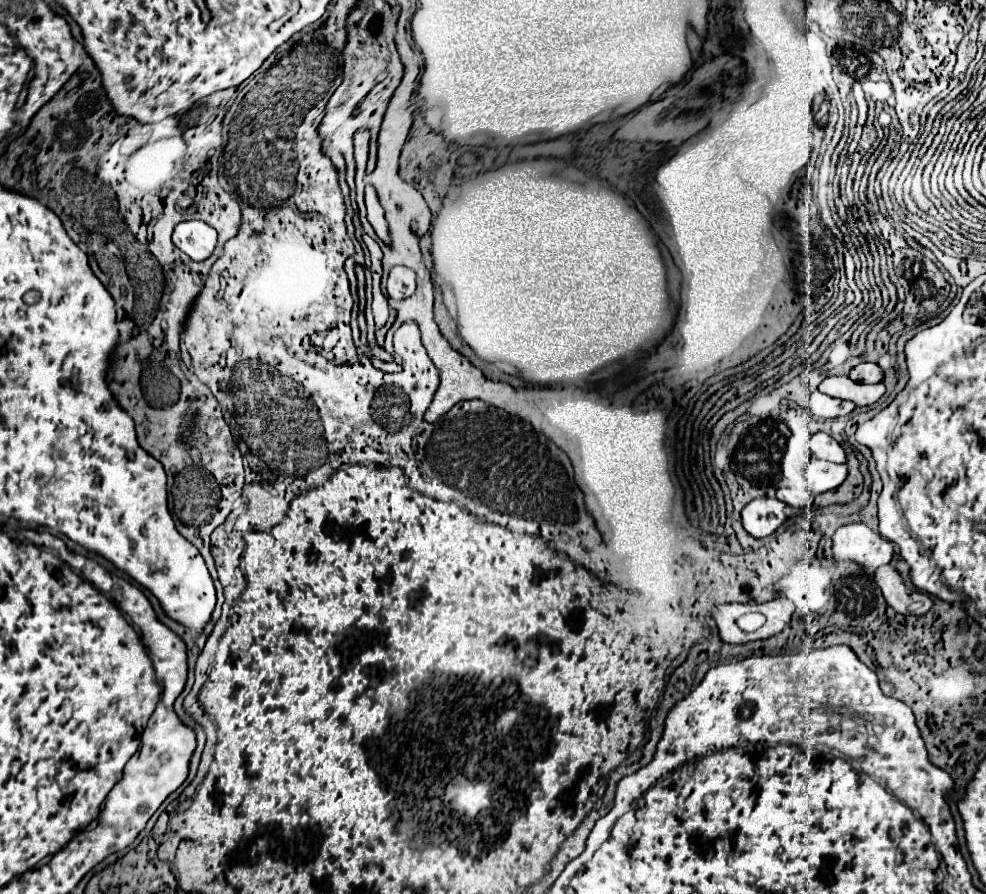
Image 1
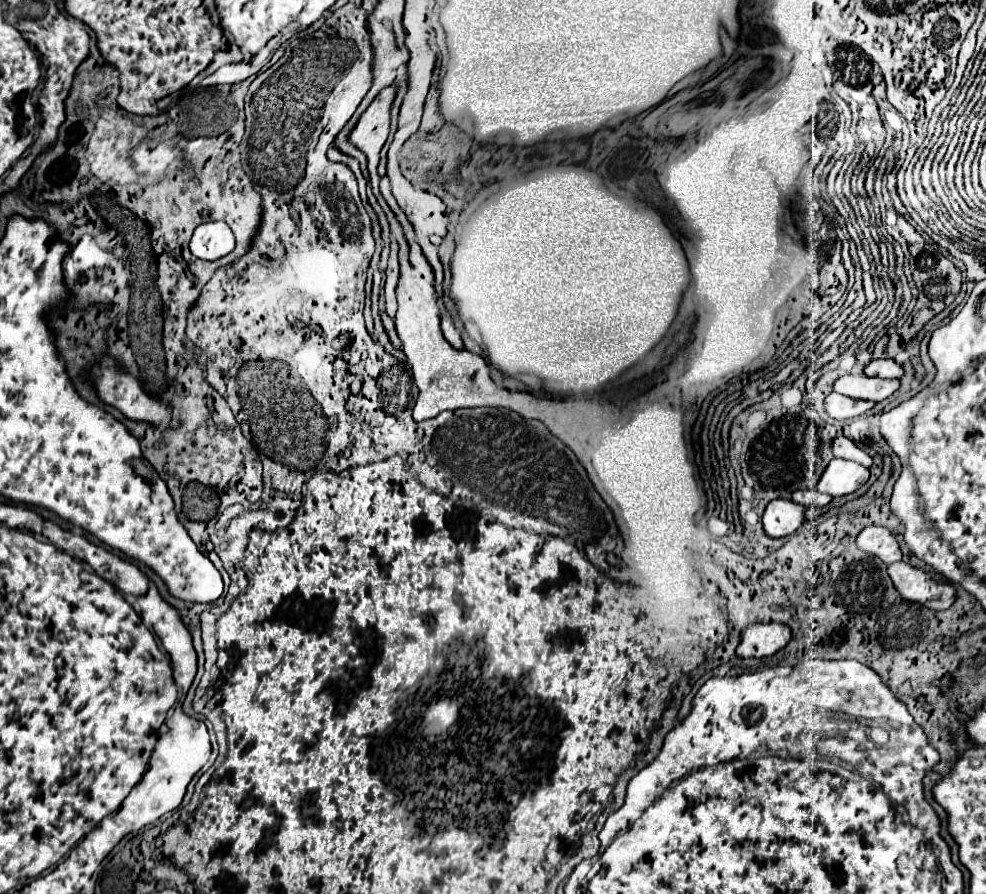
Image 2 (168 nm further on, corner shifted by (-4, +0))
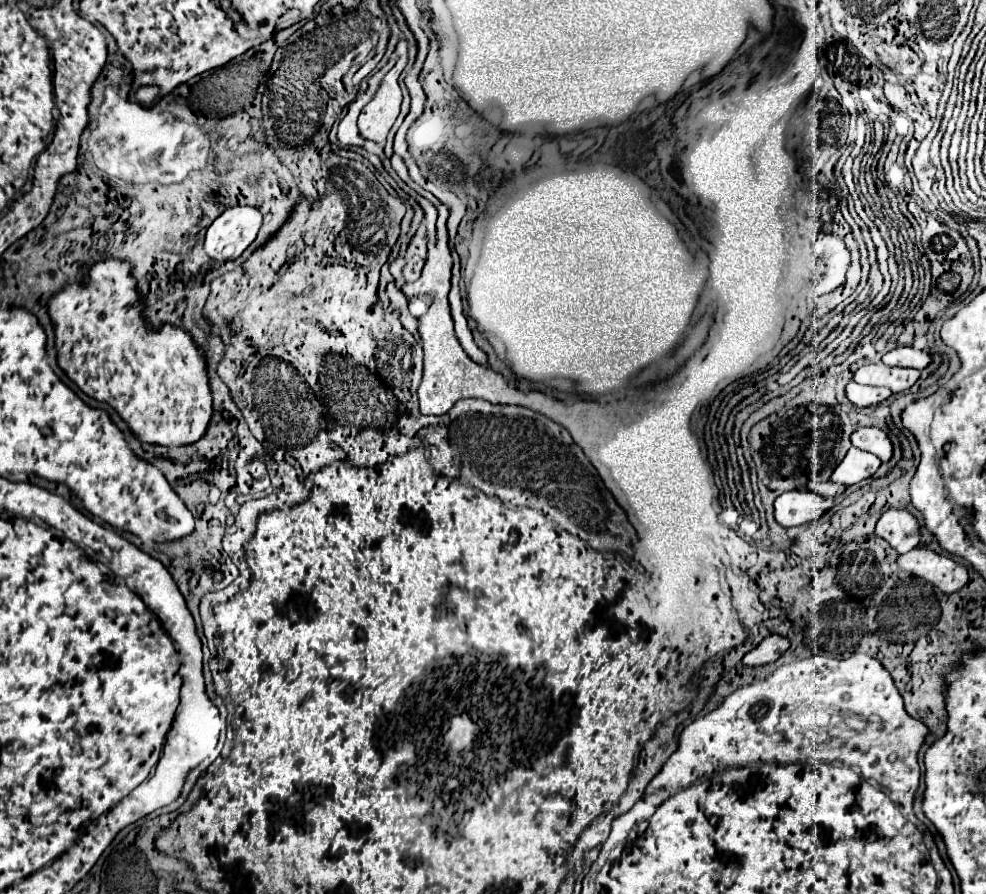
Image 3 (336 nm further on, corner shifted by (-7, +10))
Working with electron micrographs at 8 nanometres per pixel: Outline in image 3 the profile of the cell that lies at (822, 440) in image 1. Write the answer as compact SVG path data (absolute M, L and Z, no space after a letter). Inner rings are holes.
M861 427L861 429L853 431L851 443L857 449L863 449L863 451L877 455L881 461L889 461L891 453L893 453L893 447L891 447L887 433L881 431L879 427Z

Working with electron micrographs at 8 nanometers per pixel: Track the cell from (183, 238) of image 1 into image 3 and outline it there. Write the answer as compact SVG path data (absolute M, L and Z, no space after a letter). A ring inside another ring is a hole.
M229 207L207 227L203 249L217 261L235 259L251 245L259 225L261 213L255 207Z

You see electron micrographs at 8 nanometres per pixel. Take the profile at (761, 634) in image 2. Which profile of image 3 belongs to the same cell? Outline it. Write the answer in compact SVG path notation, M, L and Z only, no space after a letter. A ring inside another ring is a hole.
M771 633L755 649L751 649L743 657L743 665L757 667L757 665L763 665L763 663L777 661L787 649L789 649L789 639L787 637L781 637L777 633Z

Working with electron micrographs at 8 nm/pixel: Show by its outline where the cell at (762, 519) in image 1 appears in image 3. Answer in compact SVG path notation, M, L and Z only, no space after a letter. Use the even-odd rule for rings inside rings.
M809 489L787 491L775 499L775 521L783 527L813 523L825 513L825 499Z

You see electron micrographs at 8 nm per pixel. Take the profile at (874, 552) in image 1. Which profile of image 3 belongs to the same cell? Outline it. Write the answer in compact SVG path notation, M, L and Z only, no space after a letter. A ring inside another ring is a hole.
M885 511L877 521L875 533L883 537L897 553L907 553L919 543L919 523L907 511Z

